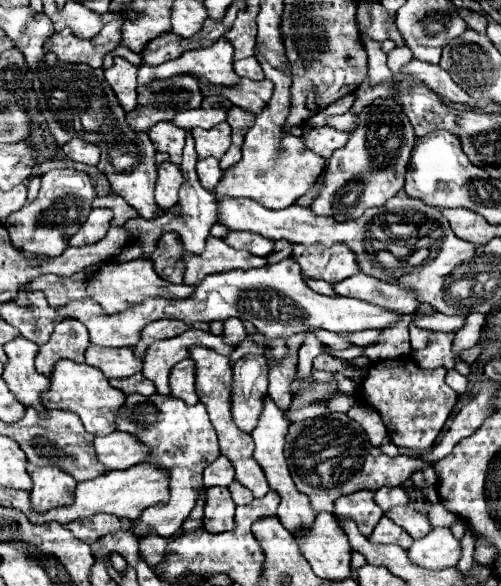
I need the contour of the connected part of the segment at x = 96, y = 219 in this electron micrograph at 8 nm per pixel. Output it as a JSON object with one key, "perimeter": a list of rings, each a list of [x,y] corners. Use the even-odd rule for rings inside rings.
{"perimeter":[[[108,208],[92,210],[80,232],[72,236],[70,246],[86,246],[86,244],[94,244],[96,240],[102,240],[104,232],[108,232],[110,228],[110,220],[112,220],[112,210]]]}

